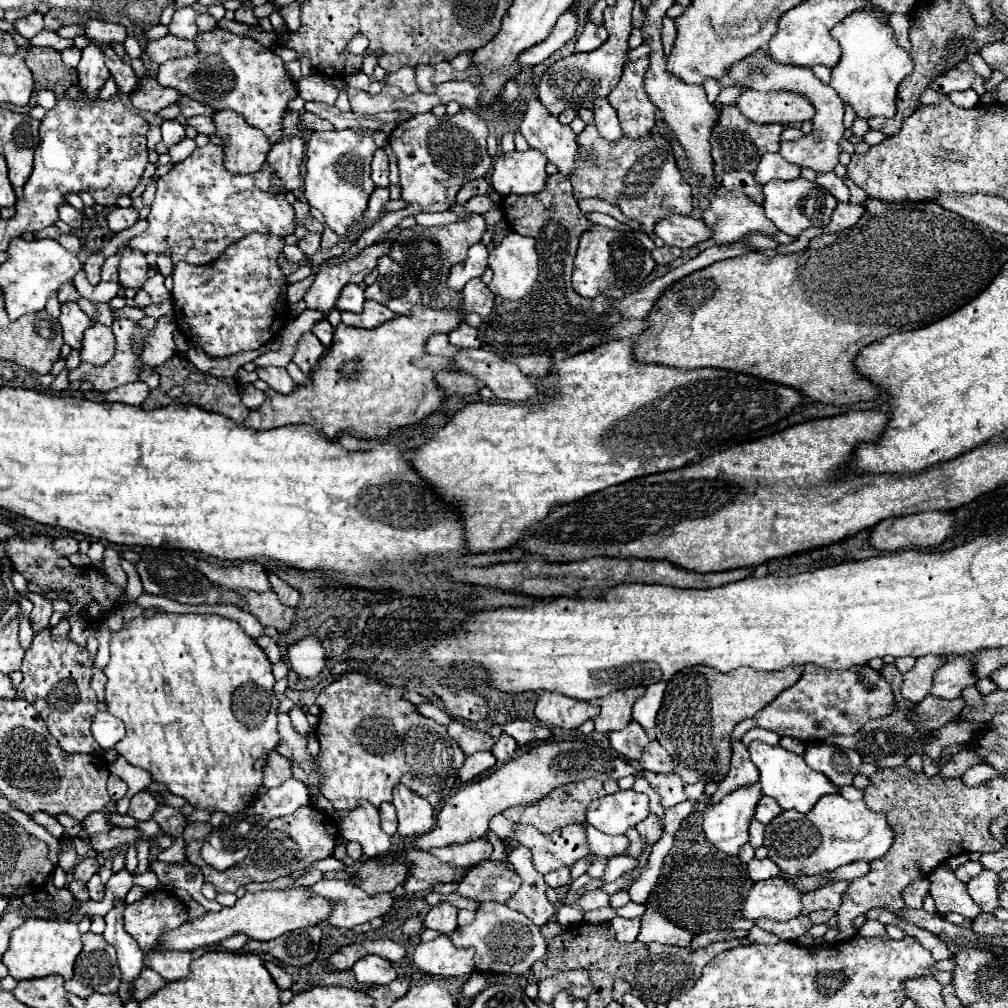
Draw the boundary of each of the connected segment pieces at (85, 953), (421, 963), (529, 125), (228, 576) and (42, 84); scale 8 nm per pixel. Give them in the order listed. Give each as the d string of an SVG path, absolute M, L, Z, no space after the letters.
M94 932L82 934L82 942L84 948L74 964L74 976L64 982L64 988L80 998L90 996L92 992L114 994L120 984L114 946Z
M438 936L416 946L412 960L420 972L444 978L462 978L472 974L472 948L454 948L448 936Z
M529 66L526 70L523 70L516 77L516 81L522 86L522 96L524 100L528 100L528 110L522 118L522 126L520 126L520 132L522 136L526 138L526 142L530 144L530 148L536 148L540 152L544 152L544 156L548 158L550 164L558 166L558 172L564 174L566 178L570 178L574 172L576 172L576 158L580 156L578 150L578 142L576 142L576 132L568 126L568 124L562 124L558 120L558 116L552 116L542 104L540 100L534 96L534 83L533 83L533 67Z
M200 560L198 570L210 582L214 582L226 590L236 590L236 592L246 592L246 590L268 592L270 590L268 574L266 574L264 566L258 562L244 562L240 566L220 568L220 566L214 566L206 560Z
M28 46L24 60L26 60L26 66L34 74L34 90L32 90L32 98L30 98L28 106L18 108L20 112L28 112L32 106L36 106L36 94L38 94L40 88L60 92L60 88L68 88L70 84L78 82L76 70L64 66L64 62L60 58L60 52L54 50L54 48Z

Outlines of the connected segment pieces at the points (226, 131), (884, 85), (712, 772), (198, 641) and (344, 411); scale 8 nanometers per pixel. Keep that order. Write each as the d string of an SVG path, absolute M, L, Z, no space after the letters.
M220 110L214 114L216 136L224 140L226 168L230 172L256 172L266 162L266 154L272 142L260 132L260 128L250 126L244 116L234 110Z
M856 10L832 28L832 38L840 44L840 62L832 68L830 86L846 100L862 118L896 114L896 88L912 74L914 62L908 50L898 46L896 32L888 20L874 16L872 10Z
M708 666L680 670L668 682L656 720L656 738L676 760L676 774L686 784L696 780L722 780L730 768L730 732L734 726L746 718L754 718L782 690L796 684L800 676L802 666L788 666L778 672L738 668L728 674Z
M148 608L140 616L132 618L130 622L124 622L118 632L112 632L110 662L104 668L104 674L108 678L106 682L108 712L126 724L126 736L114 748L118 750L120 756L126 758L132 766L140 766L146 772L150 772L156 782L166 784L172 794L186 798L198 810L206 808L210 812L220 810L226 814L236 814L242 808L246 808L246 802L250 800L250 796L256 794L256 790L260 788L260 780L262 780L260 764L264 764L264 756L268 754L268 750L274 750L280 740L280 736L276 734L278 698L274 698L274 690L272 690L276 680L272 676L270 660L266 658L262 648L256 644L256 640L250 638L236 620L228 620L216 614L172 614L158 608Z
M422 304L416 306L416 312L412 316L396 316L392 322L374 328L374 330L358 330L340 324L334 330L332 346L322 356L320 364L316 366L316 374L310 378L308 386L296 386L292 394L278 394L274 390L266 392L266 402L250 410L250 416L246 418L244 426L254 430L270 430L278 426L288 424L312 424L324 432L328 438L338 438L342 432L350 432L356 438L384 438L394 428L414 424L416 420L422 420L426 414L434 412L440 402L444 400L442 388L434 380L434 372L430 368L418 368L414 364L416 358L426 356L426 340L432 334L450 334L462 320L462 314L456 308L438 310L438 308L426 308Z

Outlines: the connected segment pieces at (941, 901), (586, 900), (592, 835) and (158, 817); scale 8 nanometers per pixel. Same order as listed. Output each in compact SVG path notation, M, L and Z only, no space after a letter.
M940 866L936 872L930 874L930 896L936 902L938 914L946 916L950 912L958 912L968 920L974 920L982 910L970 900L966 892L966 884L956 880L954 872L946 870L946 866Z
M592 888L592 890L586 890L582 894L578 904L586 912L588 910L596 910L596 908L606 908L606 906L610 906L610 894L604 892L602 888Z
M586 826L586 828L588 828L588 844L590 844L592 854L604 856L604 858L614 858L614 856L620 856L626 852L628 838L624 834L610 836L592 826Z
M159 805L153 814L153 820L173 837L181 835L186 825L186 819L180 810L170 806Z

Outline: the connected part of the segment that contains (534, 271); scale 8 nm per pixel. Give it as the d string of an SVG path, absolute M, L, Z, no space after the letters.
M510 232L498 246L490 250L488 266L494 270L494 278L488 284L490 292L494 296L500 296L502 300L522 300L532 292L532 286L538 278L538 254L534 250L534 240L520 236L516 232Z

